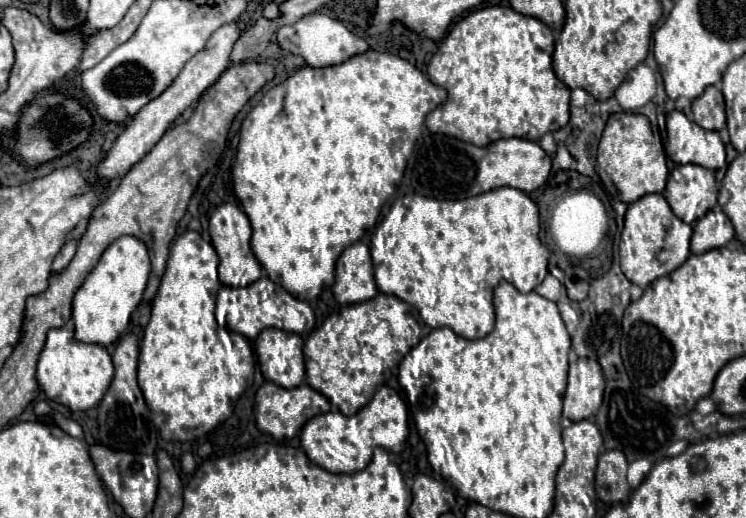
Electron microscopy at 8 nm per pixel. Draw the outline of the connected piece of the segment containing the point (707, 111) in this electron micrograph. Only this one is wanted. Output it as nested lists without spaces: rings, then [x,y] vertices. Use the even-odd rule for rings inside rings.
[[[709,86],[699,98],[693,100],[695,122],[703,130],[721,130],[725,128],[725,102],[717,86]]]

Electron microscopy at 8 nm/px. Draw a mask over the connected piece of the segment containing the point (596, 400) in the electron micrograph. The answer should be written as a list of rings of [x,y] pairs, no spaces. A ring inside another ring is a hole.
[[[579,358],[569,368],[569,384],[565,390],[563,416],[579,422],[597,414],[603,400],[605,380],[597,360]]]

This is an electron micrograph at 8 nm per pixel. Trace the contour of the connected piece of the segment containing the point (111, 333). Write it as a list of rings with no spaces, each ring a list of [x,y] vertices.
[[[135,236],[117,238],[101,256],[99,264],[85,278],[81,288],[73,298],[73,322],[75,338],[89,344],[107,346],[127,330],[133,310],[139,306],[143,292],[147,288],[151,272],[149,250],[145,242]]]

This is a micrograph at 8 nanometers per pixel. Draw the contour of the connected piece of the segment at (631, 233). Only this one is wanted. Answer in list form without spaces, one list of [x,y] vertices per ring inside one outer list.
[[[647,194],[637,202],[629,204],[619,244],[623,274],[641,288],[647,288],[653,280],[671,274],[689,258],[691,232],[691,226],[681,222],[671,212],[669,204],[661,194]]]

